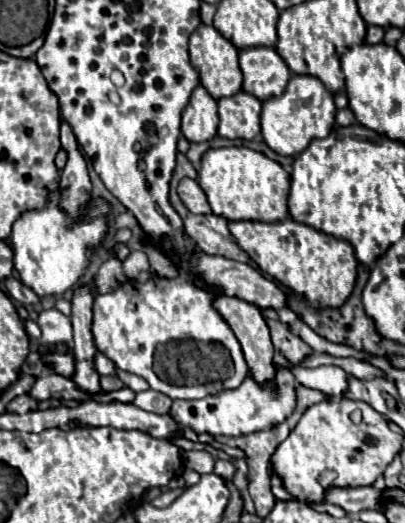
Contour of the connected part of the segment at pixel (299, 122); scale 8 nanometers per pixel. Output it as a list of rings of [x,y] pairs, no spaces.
[[[293,74],[285,92],[262,103],[261,134],[271,150],[281,156],[297,156],[303,152],[311,138],[325,138],[335,124],[333,94],[315,76]]]

